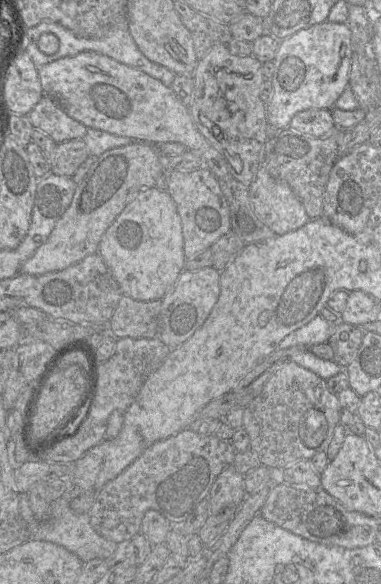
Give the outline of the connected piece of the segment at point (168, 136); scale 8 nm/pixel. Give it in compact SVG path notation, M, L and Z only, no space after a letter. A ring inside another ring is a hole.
M92 51L50 62L38 67L38 73L44 94L52 97L70 117L87 128L99 129L114 135L132 138L134 141L151 144L181 143L188 150L199 155L204 161L204 166L210 169L217 178L232 177L225 158L195 126L189 108L183 105L173 90L161 81L106 55Z

